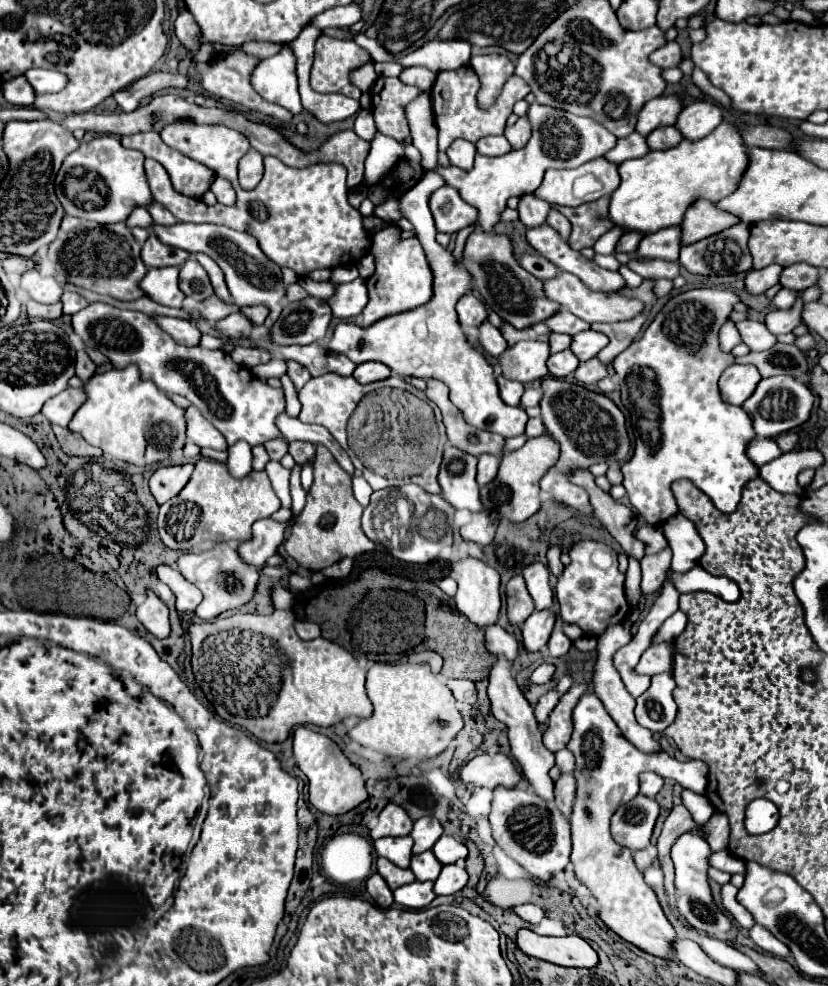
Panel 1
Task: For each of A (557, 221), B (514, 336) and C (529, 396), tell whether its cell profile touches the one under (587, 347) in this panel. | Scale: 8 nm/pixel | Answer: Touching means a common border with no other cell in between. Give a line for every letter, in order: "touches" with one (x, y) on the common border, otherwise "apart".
A: apart
B: apart
C: apart

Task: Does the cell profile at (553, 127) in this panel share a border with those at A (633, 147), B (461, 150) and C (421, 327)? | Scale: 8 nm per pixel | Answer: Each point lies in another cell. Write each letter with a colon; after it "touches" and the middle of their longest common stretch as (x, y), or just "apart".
A: touches (611, 148)
B: touches (465, 169)
C: touches (441, 175)

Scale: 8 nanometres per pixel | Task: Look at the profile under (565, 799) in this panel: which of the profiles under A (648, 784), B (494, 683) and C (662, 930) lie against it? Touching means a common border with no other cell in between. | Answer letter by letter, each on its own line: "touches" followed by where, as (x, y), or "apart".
A: apart
B: touches (553, 790)
C: touches (574, 794)

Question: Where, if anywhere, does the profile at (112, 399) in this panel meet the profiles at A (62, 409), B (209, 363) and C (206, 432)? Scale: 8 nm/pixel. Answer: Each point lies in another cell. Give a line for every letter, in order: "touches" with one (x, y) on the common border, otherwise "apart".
A: touches (80, 405)
B: touches (143, 378)
C: touches (186, 426)

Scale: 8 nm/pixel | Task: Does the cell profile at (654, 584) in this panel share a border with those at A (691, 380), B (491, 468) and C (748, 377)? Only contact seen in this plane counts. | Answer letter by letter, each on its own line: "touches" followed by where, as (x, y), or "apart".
A: touches (671, 556)
B: apart
C: apart

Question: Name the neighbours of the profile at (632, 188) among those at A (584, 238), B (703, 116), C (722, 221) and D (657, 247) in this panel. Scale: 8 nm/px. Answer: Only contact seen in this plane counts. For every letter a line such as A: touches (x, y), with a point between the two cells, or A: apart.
A: touches (607, 212)
B: touches (701, 136)
C: touches (694, 203)
D: touches (660, 229)

